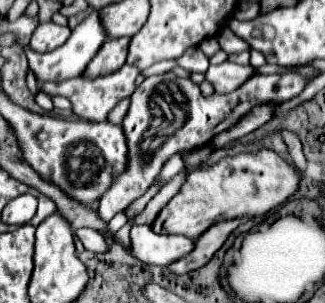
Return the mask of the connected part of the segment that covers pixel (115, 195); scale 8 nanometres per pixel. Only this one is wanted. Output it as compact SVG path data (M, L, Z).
M172 71L164 75L152 75L132 95L132 105L122 121L126 141L128 141L128 171L114 179L108 193L100 199L98 215L102 221L110 221L116 213L124 211L134 199L142 197L148 187L158 177L162 165L180 149L198 149L208 145L218 133L232 129L244 119L254 107L260 105L280 105L304 89L308 83L306 77L298 73L286 75L254 75L242 87L226 95L204 97L200 87L190 79L180 79Z

